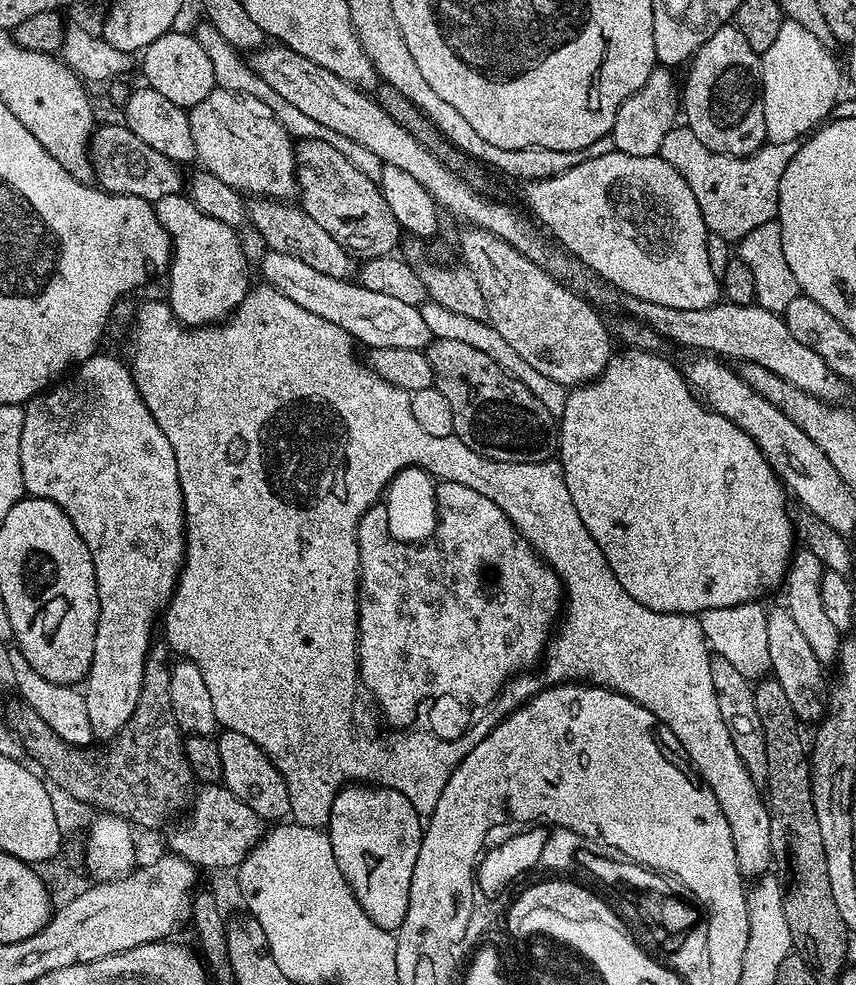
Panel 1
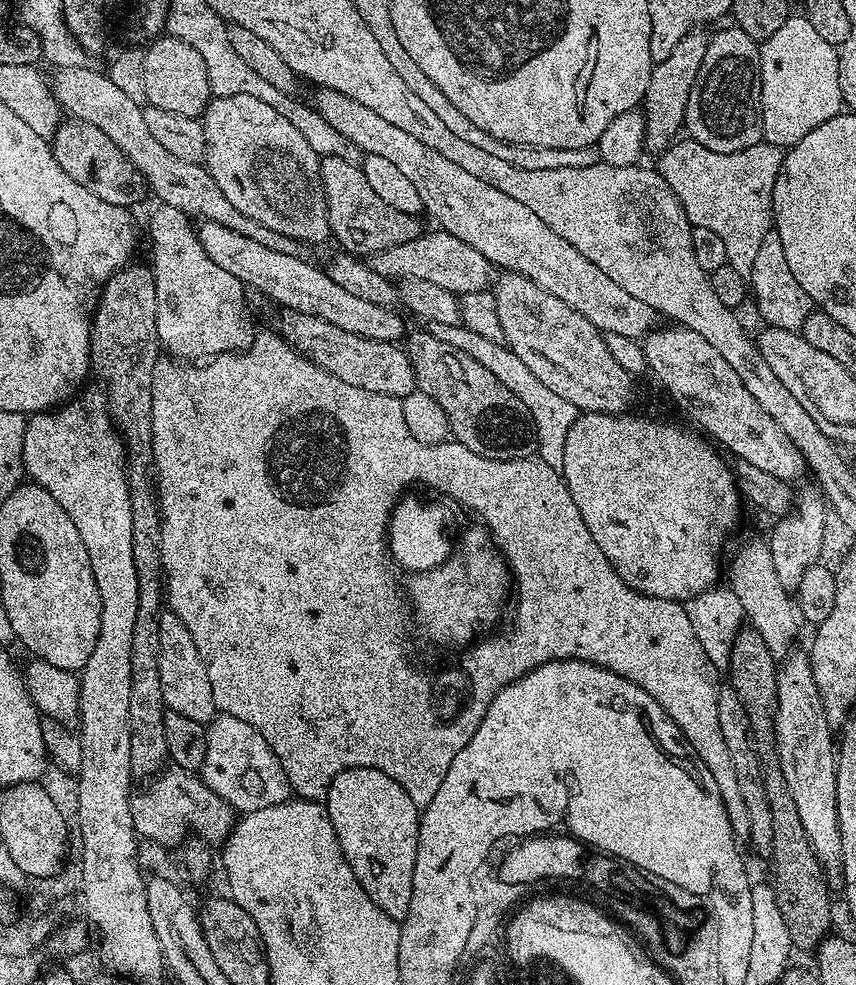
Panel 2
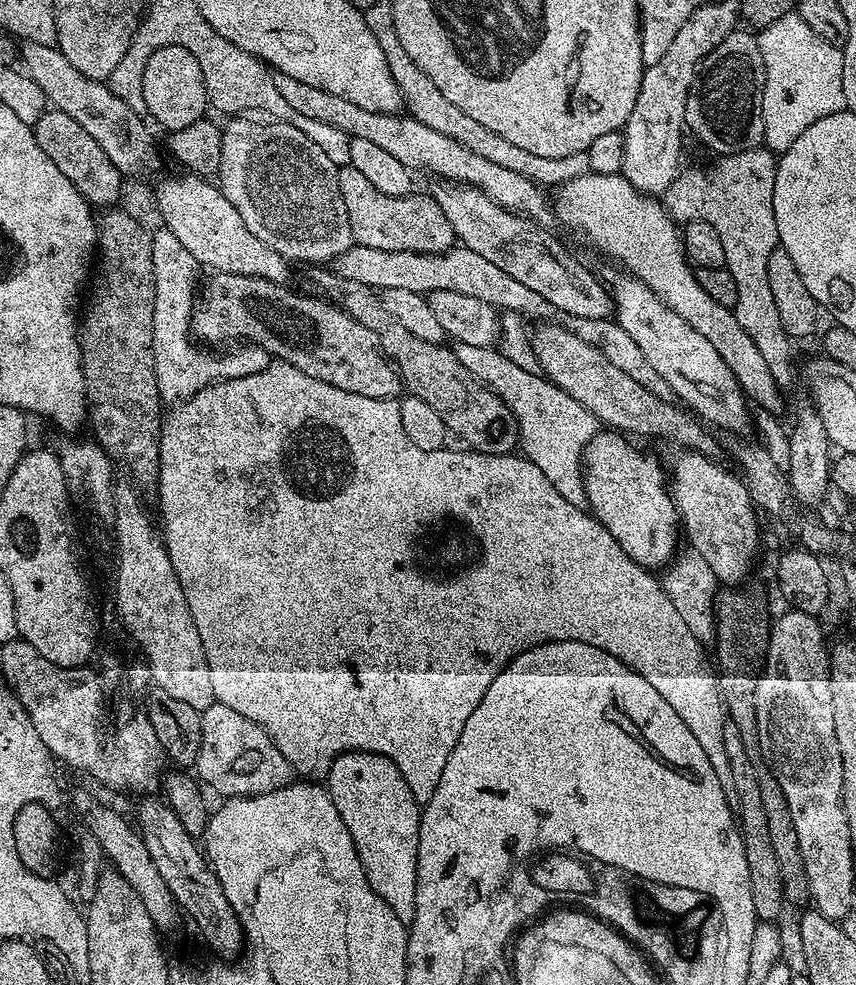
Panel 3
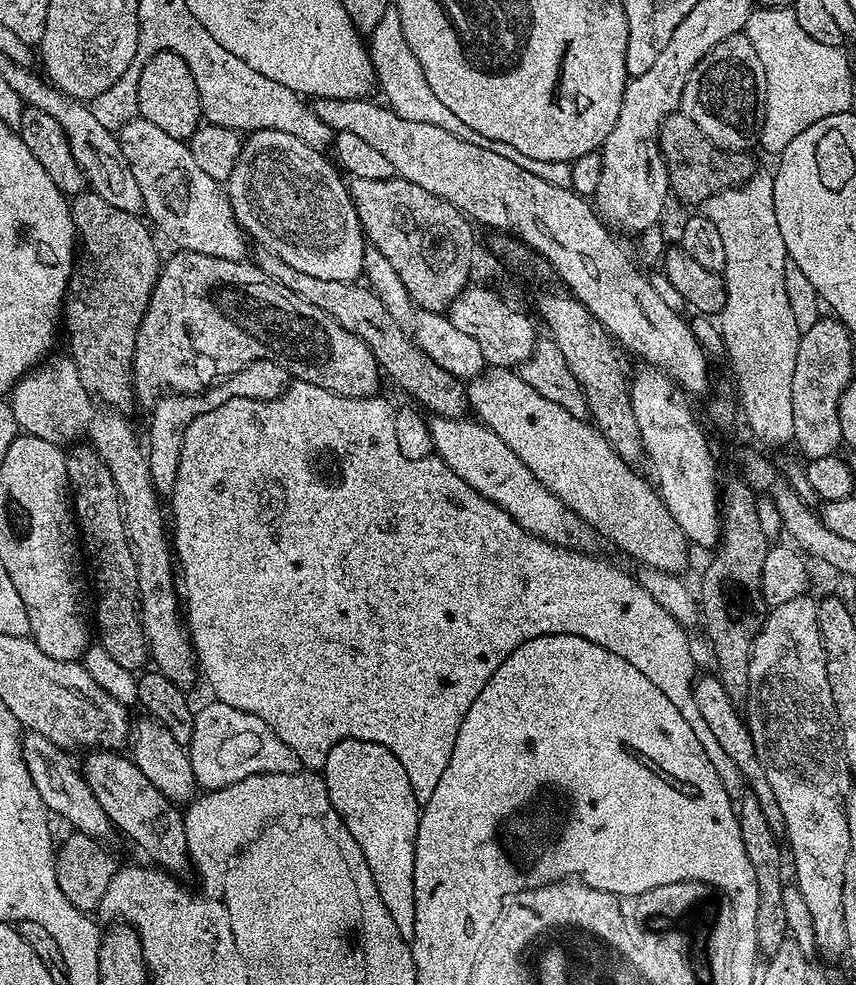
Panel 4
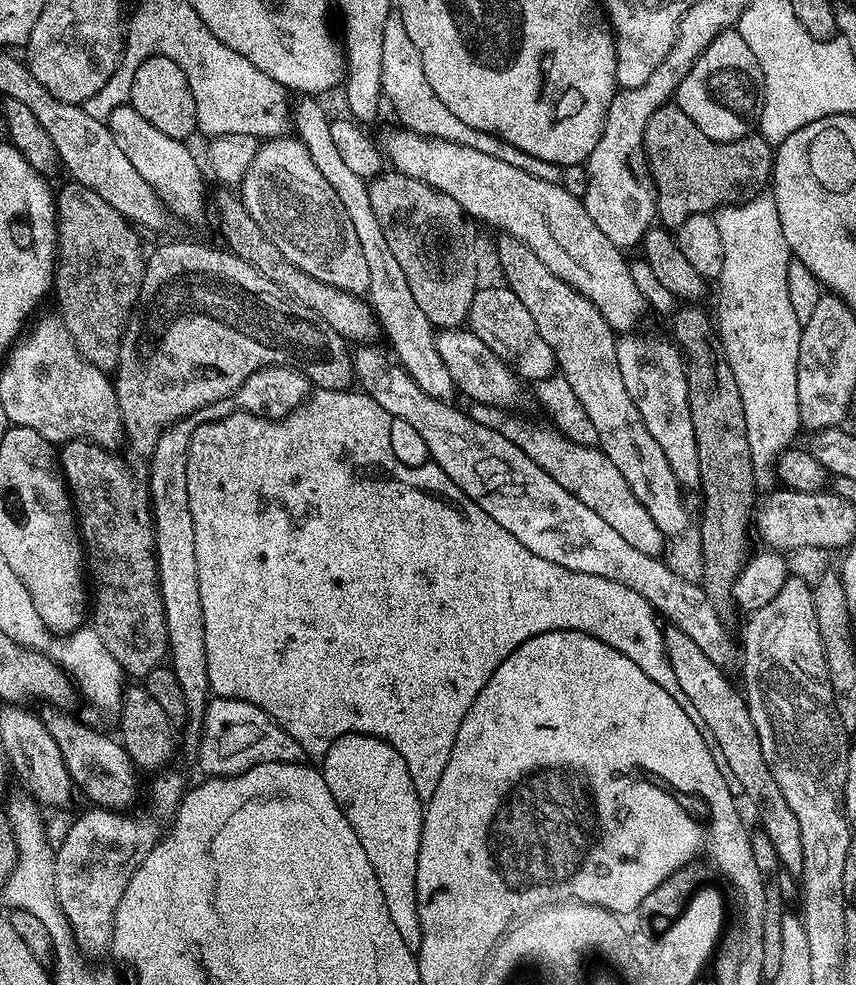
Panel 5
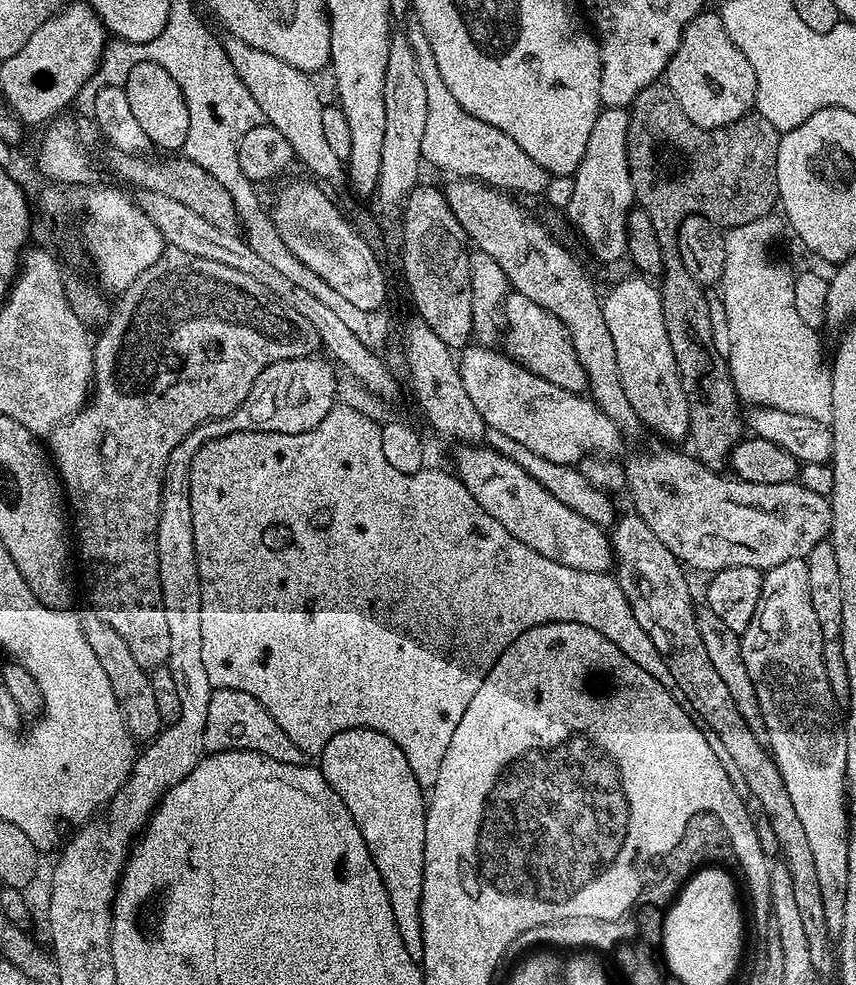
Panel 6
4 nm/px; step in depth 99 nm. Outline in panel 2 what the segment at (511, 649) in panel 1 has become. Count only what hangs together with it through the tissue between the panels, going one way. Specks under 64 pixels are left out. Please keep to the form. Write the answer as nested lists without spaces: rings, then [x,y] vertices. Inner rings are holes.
[[[483,526],[466,529],[464,537],[462,535],[459,537],[458,550],[453,551],[444,564],[430,569],[428,572],[411,573],[407,578],[409,580],[406,596],[410,601],[411,611],[412,608],[416,611],[416,620],[420,623],[421,630],[436,644],[469,643],[468,645],[471,645],[477,639],[476,632],[484,634],[493,627],[491,624],[496,620],[496,611],[503,606],[504,599],[508,596],[508,588],[510,592],[508,564],[500,555],[500,550],[496,547],[492,533]]]

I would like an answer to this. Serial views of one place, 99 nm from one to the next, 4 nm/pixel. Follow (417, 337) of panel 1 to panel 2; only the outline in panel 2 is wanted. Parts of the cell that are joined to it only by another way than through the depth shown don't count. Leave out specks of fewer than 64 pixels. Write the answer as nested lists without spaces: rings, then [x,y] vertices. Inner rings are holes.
[[[209,220],[199,225],[198,235],[208,257],[222,266],[226,274],[234,274],[234,278],[238,278],[245,289],[252,291],[253,288],[254,291],[269,296],[274,303],[281,304],[281,309],[326,318],[326,322],[331,322],[333,326],[371,340],[396,342],[401,339],[400,335],[405,335],[404,320],[396,313],[395,307],[387,308],[378,306],[375,302],[365,302],[362,298],[354,298],[354,294],[338,286],[338,282],[334,282],[334,278],[330,278],[323,267],[315,268],[311,259],[280,254],[254,242],[254,238],[246,238]]]

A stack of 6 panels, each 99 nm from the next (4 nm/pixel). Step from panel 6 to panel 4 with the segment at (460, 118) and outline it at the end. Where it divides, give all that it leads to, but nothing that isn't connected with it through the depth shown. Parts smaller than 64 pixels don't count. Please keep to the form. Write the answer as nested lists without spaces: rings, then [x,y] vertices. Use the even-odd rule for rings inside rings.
[[[390,6],[386,10],[386,14],[382,14],[382,19],[379,20],[378,26],[374,26],[374,30],[370,33],[367,46],[368,52],[372,55],[373,64],[377,66],[392,64],[392,84],[394,87],[404,88],[404,92],[408,96],[424,96],[422,119],[426,122],[440,124],[443,128],[448,128],[451,132],[456,133],[458,138],[462,138],[466,142],[474,142],[474,146],[482,146],[483,148],[494,150],[501,158],[506,158],[510,162],[517,164],[517,166],[522,166],[522,170],[530,170],[530,174],[538,174],[538,178],[542,178],[554,186],[571,188],[571,163],[542,162],[542,158],[526,158],[526,154],[522,154],[519,150],[514,150],[514,146],[506,146],[506,142],[494,142],[490,138],[478,134],[478,130],[470,130],[470,126],[460,124],[458,118],[454,118],[454,114],[450,114],[450,110],[446,110],[446,106],[442,106],[442,102],[438,102],[438,97],[434,95],[434,90],[430,90],[430,82],[426,82],[426,74],[422,74],[422,66],[418,66],[418,58],[414,58],[414,54],[410,50],[410,42],[406,42],[406,34],[402,34],[402,18],[398,18],[398,10],[394,6]]]

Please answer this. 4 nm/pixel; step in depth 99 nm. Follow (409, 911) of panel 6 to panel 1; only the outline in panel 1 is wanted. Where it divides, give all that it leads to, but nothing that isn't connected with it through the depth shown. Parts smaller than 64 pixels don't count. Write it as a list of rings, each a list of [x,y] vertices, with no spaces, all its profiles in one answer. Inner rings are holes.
[[[345,786],[334,798],[334,806],[330,806],[326,831],[334,850],[334,862],[338,862],[342,878],[346,878],[370,922],[395,933],[402,926],[402,918],[406,918],[406,906],[410,906],[410,878],[414,878],[414,862],[418,862],[418,850],[424,837],[422,818],[414,806],[410,806],[410,798],[389,788]]]

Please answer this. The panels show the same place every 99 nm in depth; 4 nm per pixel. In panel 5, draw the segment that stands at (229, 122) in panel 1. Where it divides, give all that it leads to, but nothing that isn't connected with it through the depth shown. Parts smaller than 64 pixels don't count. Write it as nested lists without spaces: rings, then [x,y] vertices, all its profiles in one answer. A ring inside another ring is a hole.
[[[288,134],[265,139],[246,178],[238,186],[238,195],[246,210],[250,210],[250,218],[254,218],[258,226],[262,226],[262,234],[266,234],[266,238],[270,238],[270,242],[274,242],[274,246],[278,246],[278,250],[282,250],[282,254],[286,254],[286,258],[294,262],[294,266],[354,296],[364,296],[367,293],[370,270],[366,266],[358,234],[354,234],[354,225],[350,223],[342,202],[338,202],[338,194],[334,194],[330,182],[322,178],[318,166],[314,166],[310,154],[300,140]]]

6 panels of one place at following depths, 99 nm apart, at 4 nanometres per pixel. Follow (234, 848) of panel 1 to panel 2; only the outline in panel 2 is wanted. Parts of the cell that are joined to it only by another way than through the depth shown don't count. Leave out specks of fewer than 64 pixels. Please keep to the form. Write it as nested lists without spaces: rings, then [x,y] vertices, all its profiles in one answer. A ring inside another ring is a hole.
[[[168,766],[149,784],[152,785],[145,792],[132,796],[132,817],[137,837],[149,836],[164,848],[176,849],[189,839],[191,832],[213,846],[223,845],[227,841],[238,819],[237,813],[214,790],[210,790],[199,775]]]

